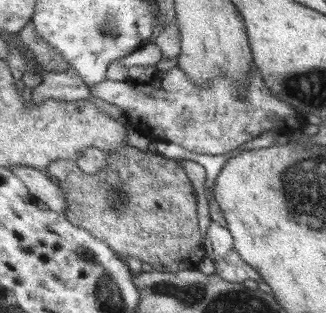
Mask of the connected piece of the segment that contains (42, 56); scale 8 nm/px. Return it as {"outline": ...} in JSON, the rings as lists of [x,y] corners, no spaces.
{"outline":[[[30,21],[17,34],[20,43],[27,47],[30,57],[46,71],[65,71],[70,68],[70,63],[59,53],[59,50],[51,47],[47,41],[43,41],[42,37],[37,35],[37,30]]]}

